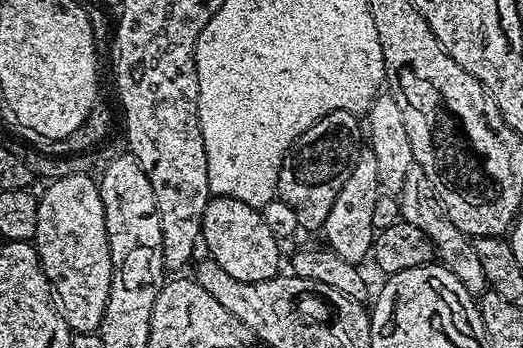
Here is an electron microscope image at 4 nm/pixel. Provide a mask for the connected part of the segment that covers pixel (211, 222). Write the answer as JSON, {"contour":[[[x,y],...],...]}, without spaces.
{"contour":[[[210,196],[207,207],[203,211],[200,240],[209,248],[208,256],[227,275],[244,281],[266,281],[278,276],[277,264],[281,261],[281,253],[277,250],[278,238],[267,231],[267,223],[263,223],[260,212],[252,209],[247,203],[239,203],[239,199]]]}

